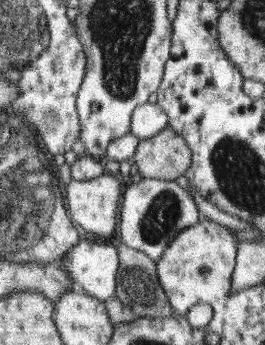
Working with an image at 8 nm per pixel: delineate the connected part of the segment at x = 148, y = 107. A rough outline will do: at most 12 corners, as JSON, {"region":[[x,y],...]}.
{"region":[[157,102],[138,106],[132,133],[141,140],[156,137],[169,125]]}

